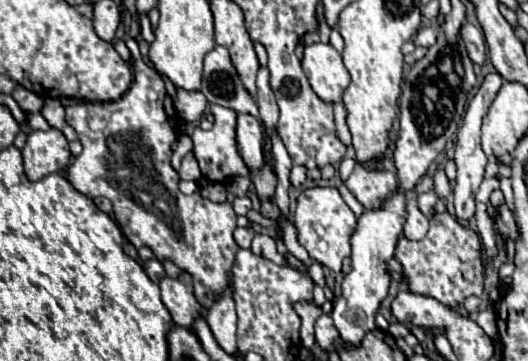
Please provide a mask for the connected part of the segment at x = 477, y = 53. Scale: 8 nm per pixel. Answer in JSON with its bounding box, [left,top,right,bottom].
[459,22,485,64]

